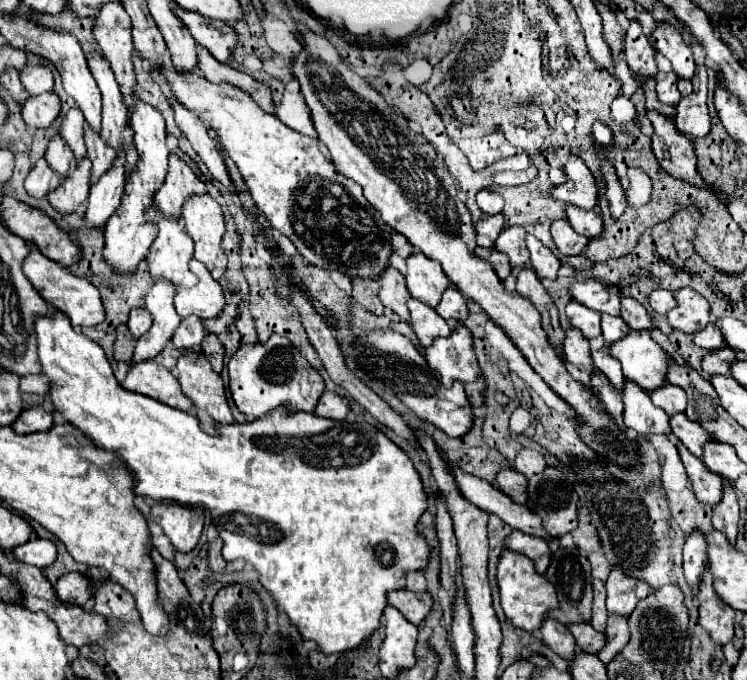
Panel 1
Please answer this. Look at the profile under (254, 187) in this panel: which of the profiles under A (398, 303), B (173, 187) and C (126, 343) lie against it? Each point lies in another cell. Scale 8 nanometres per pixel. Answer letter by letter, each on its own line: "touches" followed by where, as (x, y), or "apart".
A: touches (381, 270)
B: apart
C: apart

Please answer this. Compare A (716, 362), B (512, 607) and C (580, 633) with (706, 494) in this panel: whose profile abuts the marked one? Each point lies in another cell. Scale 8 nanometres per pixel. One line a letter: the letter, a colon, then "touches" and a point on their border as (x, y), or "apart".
A: apart
B: apart
C: apart

